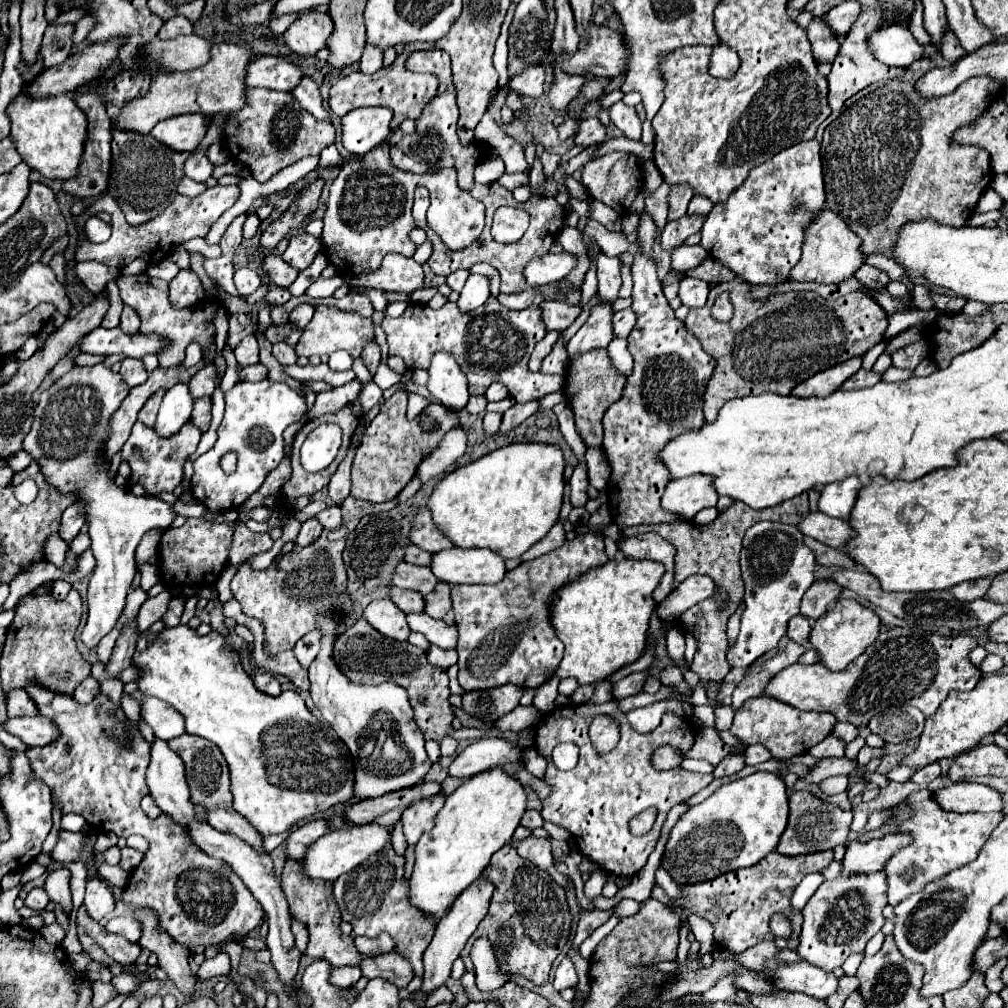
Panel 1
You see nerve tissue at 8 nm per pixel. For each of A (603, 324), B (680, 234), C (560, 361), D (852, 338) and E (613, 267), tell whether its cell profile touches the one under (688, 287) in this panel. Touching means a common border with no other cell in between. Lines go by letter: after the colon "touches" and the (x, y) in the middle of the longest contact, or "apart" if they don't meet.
A: apart
B: apart
C: apart
D: touches (706, 301)
E: apart

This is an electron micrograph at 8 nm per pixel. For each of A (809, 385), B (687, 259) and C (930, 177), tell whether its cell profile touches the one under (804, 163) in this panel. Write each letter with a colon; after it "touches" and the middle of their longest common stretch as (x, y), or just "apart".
A: apart
B: touches (705, 249)
C: touches (822, 174)

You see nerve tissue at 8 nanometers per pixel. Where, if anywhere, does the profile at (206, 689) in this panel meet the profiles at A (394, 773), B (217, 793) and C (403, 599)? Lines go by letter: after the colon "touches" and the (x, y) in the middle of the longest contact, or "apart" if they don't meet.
A: touches (347, 749)
B: touches (223, 757)
C: apart

